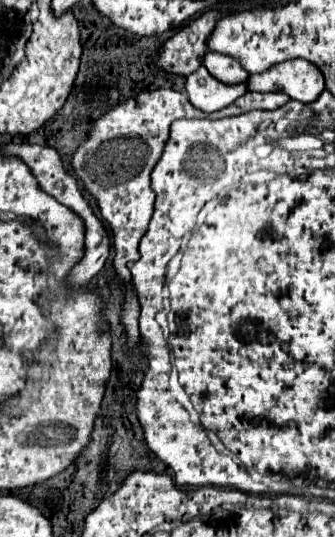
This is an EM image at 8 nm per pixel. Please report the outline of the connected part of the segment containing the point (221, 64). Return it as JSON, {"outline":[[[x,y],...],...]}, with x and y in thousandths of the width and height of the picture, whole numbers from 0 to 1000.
{"outline":[[[621,97],[603,119],[621,127],[633,142],[645,142],[669,156],[716,156],[734,153],[746,142],[734,138],[734,130],[722,130],[722,123],[710,123],[710,115],[699,115],[699,108],[675,108],[675,101],[663,104],[663,101]]]}

